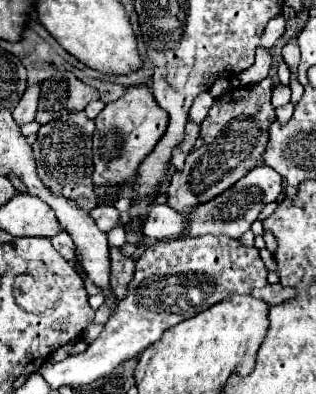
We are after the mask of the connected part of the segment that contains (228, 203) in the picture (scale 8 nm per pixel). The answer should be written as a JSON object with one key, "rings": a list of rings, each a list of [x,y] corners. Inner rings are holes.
{"rings":[[[263,164],[253,168],[249,174],[245,174],[239,182],[235,182],[229,190],[225,190],[225,194],[219,194],[219,198],[213,198],[205,204],[197,204],[189,212],[173,210],[167,204],[153,206],[143,224],[143,234],[151,240],[181,238],[181,236],[197,238],[205,234],[213,234],[213,236],[225,234],[229,238],[241,238],[251,228],[251,224],[259,218],[259,212],[263,210],[263,206],[269,202],[275,202],[281,190],[283,190],[283,178],[271,166]]]}

